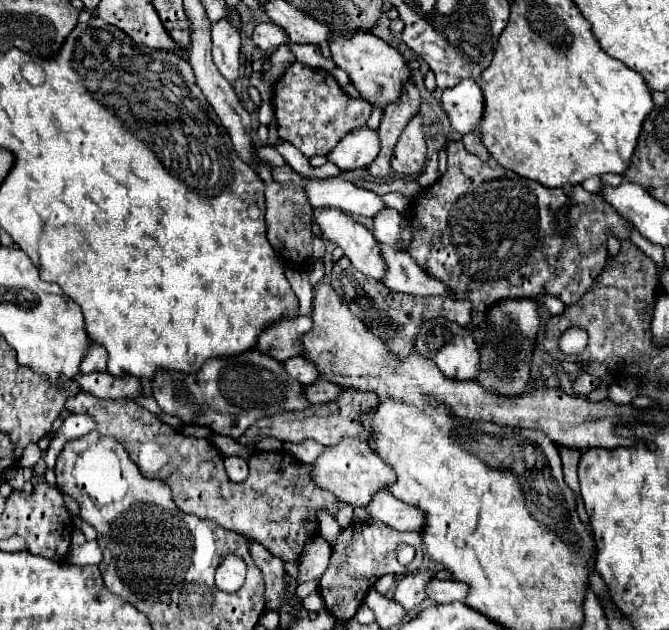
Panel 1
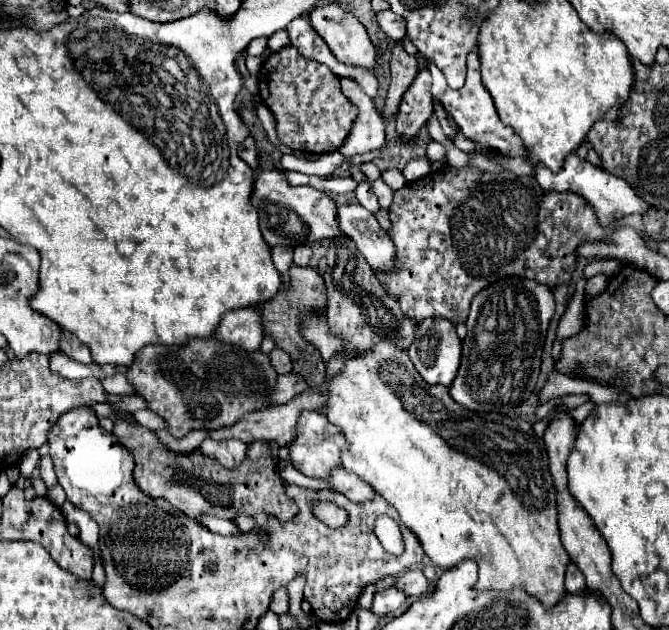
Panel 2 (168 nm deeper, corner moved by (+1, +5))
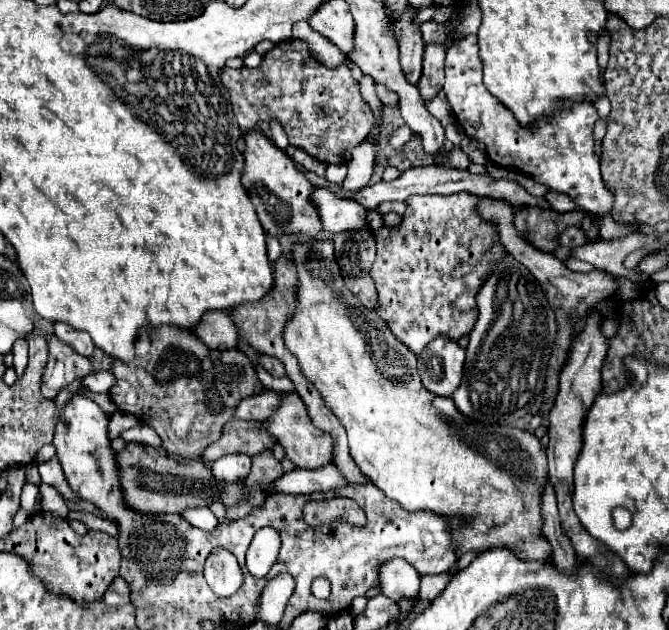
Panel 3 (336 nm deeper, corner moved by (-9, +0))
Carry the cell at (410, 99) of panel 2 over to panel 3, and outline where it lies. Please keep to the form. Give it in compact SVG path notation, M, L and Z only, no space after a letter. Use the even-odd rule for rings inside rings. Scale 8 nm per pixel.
M440 43L426 45L424 69L422 69L422 77L416 85L422 101L430 101L442 91L442 85L444 85L444 57L446 57L446 49Z

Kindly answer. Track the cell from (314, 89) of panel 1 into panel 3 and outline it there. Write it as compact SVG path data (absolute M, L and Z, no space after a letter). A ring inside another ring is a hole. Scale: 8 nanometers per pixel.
M288 39L272 47L260 67L224 69L222 83L226 83L234 115L240 129L252 129L260 119L278 119L292 145L304 149L322 163L348 163L350 153L360 145L374 125L370 107L360 95L358 85L350 77L350 69L328 69L312 59L306 43Z

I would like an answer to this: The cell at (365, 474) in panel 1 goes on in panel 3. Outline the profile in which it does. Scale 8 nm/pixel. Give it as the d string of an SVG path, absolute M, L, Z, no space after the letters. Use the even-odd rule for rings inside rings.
M286 393L280 409L268 421L264 421L264 425L270 431L270 435L274 435L278 439L278 443L286 449L286 457L296 467L300 467L300 469L320 469L320 467L334 461L334 445L332 445L330 433L320 431L312 423L304 401L296 393Z

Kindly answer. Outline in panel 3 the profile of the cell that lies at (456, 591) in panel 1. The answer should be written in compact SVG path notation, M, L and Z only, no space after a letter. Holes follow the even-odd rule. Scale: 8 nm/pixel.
M392 559L380 569L380 587L382 593L394 601L418 599L420 575L404 559Z

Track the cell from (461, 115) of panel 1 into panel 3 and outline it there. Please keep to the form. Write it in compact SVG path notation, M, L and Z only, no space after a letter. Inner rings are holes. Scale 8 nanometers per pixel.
M466 35L466 37L454 41L454 47L450 47L446 53L444 69L446 69L444 95L446 95L448 103L452 105L460 127L464 129L464 133L468 137L486 145L486 153L492 163L502 165L502 167L514 167L514 169L530 175L534 181L544 183L552 191L566 193L580 209L584 209L596 217L604 217L604 215L612 213L614 191L604 183L604 179L600 175L600 163L594 155L592 129L598 119L598 113L594 107L590 107L590 103L584 103L584 105L580 103L578 107L566 107L566 111L562 111L562 115L554 115L554 119L542 119L542 123L534 123L534 127L530 131L530 129L520 127L520 123L514 119L514 115L510 115L510 111L498 99L494 99L494 95L490 95L490 91L486 91L486 87L482 83L482 59L478 55L476 35Z

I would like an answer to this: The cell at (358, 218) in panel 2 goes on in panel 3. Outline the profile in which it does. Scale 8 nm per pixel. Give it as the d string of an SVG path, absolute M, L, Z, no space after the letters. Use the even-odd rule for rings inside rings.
M316 187L314 203L318 203L318 211L322 215L322 225L328 233L370 231L368 209L358 205L356 201L342 199L326 189Z

